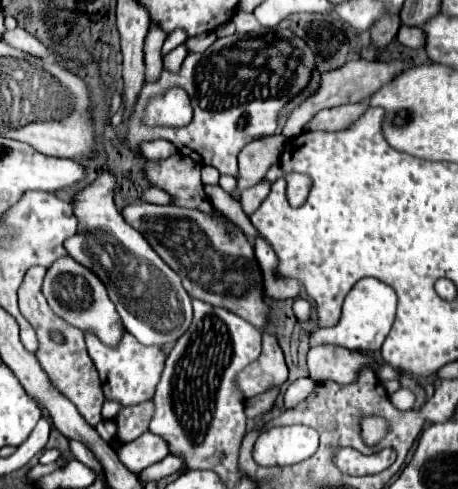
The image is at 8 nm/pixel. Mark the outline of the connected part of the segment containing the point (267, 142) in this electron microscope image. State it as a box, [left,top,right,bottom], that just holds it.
[231,134,285,200]

